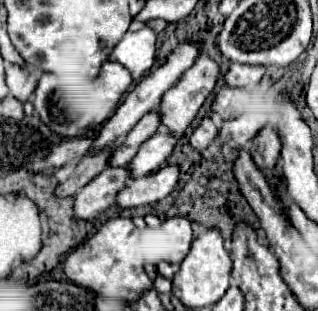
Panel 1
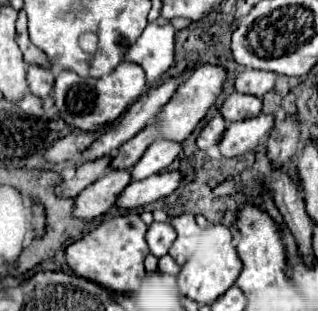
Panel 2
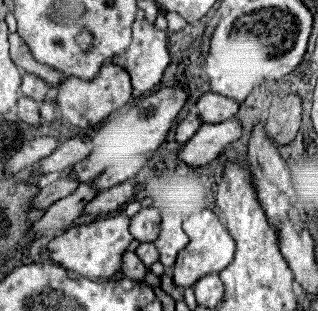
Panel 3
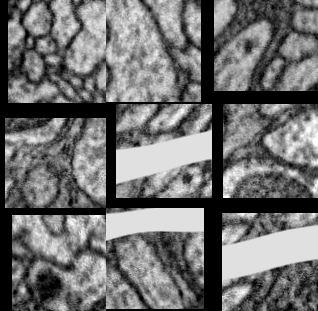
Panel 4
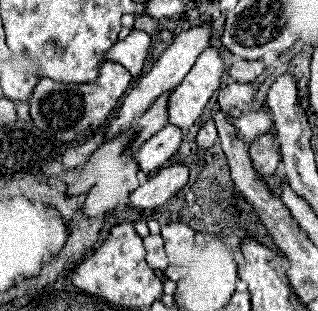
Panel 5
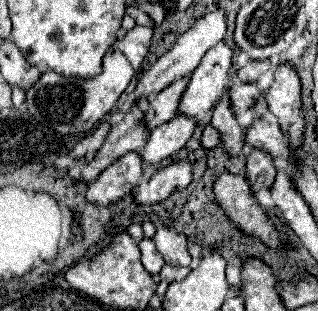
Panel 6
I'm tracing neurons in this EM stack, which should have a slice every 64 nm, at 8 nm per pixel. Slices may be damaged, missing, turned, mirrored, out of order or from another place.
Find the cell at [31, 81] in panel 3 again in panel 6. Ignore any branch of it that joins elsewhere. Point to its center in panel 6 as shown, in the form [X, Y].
[13, 67]

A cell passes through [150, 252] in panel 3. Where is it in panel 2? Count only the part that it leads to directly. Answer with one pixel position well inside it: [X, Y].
[167, 266]

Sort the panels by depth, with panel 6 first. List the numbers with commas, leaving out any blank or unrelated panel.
6, 5, 1, 2, 4, 3

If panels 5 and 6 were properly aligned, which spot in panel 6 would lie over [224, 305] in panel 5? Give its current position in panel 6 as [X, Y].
[217, 306]

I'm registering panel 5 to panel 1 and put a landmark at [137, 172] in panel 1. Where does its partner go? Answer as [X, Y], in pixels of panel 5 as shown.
[139, 174]

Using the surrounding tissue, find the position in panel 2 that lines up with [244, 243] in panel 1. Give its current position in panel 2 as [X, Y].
[250, 247]

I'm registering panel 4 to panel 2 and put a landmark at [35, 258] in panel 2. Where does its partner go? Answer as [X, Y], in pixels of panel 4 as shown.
[237, 149]

